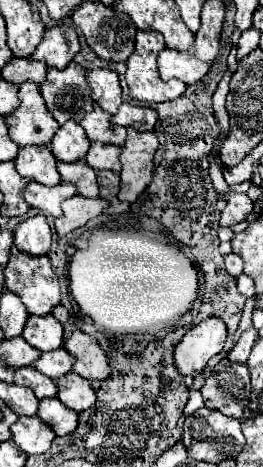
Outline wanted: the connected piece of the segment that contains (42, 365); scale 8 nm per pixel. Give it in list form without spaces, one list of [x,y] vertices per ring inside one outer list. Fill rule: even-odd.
[[[52,350],[52,352],[42,352],[42,356],[34,362],[34,368],[46,376],[50,376],[52,380],[64,376],[70,372],[72,368],[72,356],[64,350]]]

